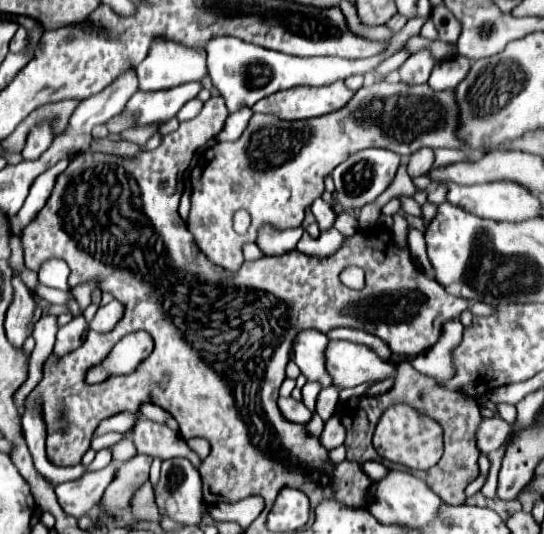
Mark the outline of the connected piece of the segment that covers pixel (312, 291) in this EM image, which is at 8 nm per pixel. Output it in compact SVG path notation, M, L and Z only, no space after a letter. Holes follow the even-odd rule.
M212 96L204 102L196 118L180 122L178 130L162 136L158 148L144 150L138 158L82 152L74 156L70 166L56 178L46 206L22 232L26 268L38 270L44 260L62 258L70 266L70 288L96 282L102 292L112 294L124 306L124 316L114 332L98 334L88 330L78 350L60 360L50 356L44 364L44 378L28 396L26 408L38 400L42 402L48 426L46 452L48 460L56 466L74 466L82 460L100 420L124 410L136 412L142 402L152 400L176 418L184 440L198 436L210 442L212 450L200 464L202 490L208 504L218 498L236 502L248 496L262 496L264 502L274 502L280 488L290 486L302 490L314 508L324 500L338 500L352 508L368 508L372 502L368 494L372 480L362 470L362 464L350 460L340 464L330 462L328 450L306 430L306 424L288 422L278 410L278 390L286 378L284 368L290 360L292 344L302 330L314 328L326 334L332 328L346 326L380 336L394 354L418 356L438 342L442 326L448 320L460 318L462 312L468 310L468 300L448 294L444 286L426 278L412 262L410 254L396 246L392 234L376 228L346 238L344 246L324 260L290 250L282 256L264 256L254 262L244 262L236 274L210 264L180 218L178 202L182 196L184 170L192 154L210 138L218 136L226 118L228 110L222 98ZM348 266L360 266L366 272L364 290L350 290L342 284L340 272ZM138 330L146 330L154 338L152 354L142 360L132 374L110 376L94 386L86 384L86 370L102 364L118 340Z

